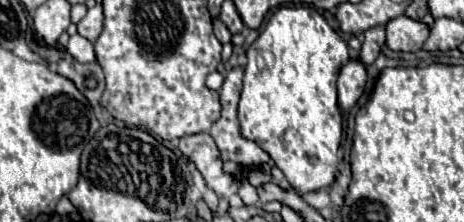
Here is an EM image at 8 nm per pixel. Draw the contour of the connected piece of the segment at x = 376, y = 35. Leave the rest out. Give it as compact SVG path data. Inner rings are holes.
M377 26L365 32L365 40L363 40L363 48L359 52L359 60L363 64L371 64L375 62L375 58L381 54L381 48L385 44L385 28Z

